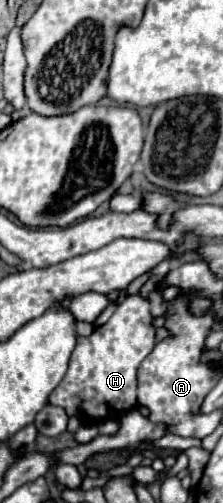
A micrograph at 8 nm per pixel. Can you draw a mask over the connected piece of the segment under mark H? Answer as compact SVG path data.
M138 294L126 296L104 326L96 328L88 338L78 338L70 368L50 394L50 404L62 406L68 416L84 414L96 422L120 418L124 412L136 408L136 370L154 344L150 302Z

